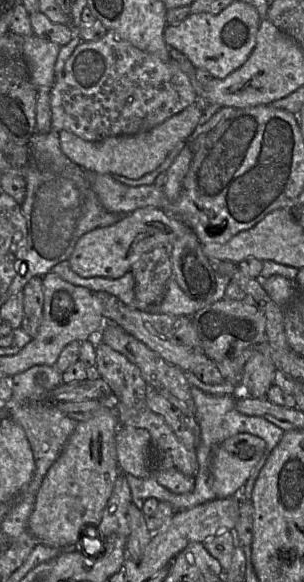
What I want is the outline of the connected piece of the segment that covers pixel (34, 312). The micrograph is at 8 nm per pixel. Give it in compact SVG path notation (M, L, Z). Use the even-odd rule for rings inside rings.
M41 277L31 278L22 289L24 314L21 329L36 337L43 318L44 291Z

